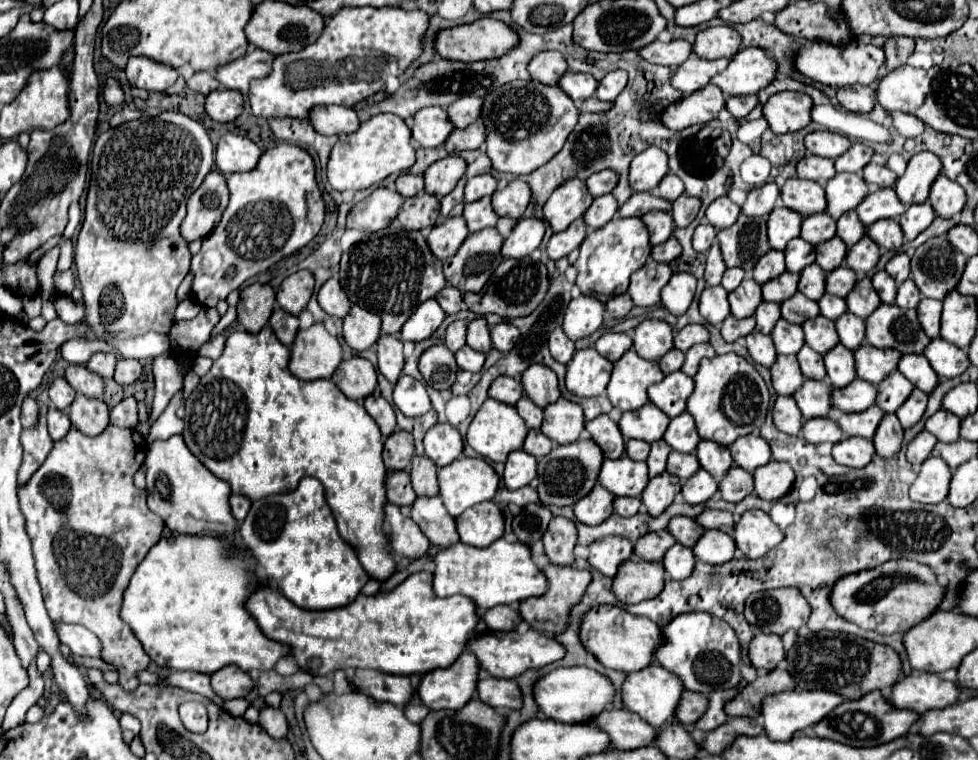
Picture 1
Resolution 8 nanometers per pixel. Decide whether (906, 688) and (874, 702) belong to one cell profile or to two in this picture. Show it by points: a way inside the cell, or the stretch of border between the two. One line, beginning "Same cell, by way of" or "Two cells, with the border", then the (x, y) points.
Two cells, with the border (885, 695), (888, 704), (891, 704), (893, 707), (896, 707), (900, 710), (908, 709), (909, 711), (918, 713), (920, 716)

